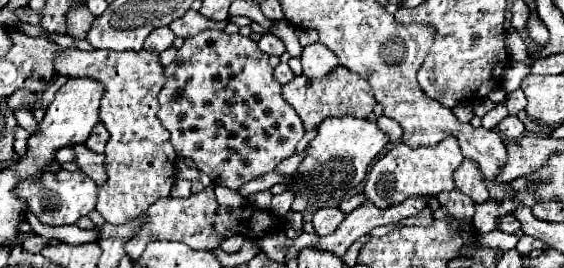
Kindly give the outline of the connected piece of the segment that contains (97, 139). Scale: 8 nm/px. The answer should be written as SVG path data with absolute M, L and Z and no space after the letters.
M98 122L90 134L90 138L84 142L88 150L94 150L94 152L104 152L104 146L108 142L108 130L102 126L102 122Z

